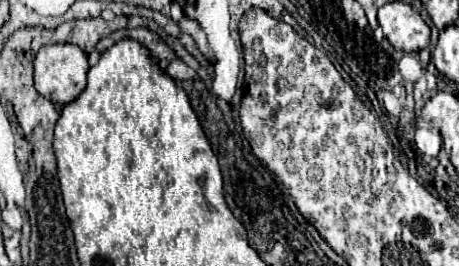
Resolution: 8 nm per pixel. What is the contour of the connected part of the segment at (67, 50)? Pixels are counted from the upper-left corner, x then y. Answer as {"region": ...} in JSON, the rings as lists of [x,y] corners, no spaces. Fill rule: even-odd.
{"region":[[[50,44],[42,46],[34,58],[34,86],[36,90],[54,104],[72,102],[86,88],[88,56],[76,44]]]}

